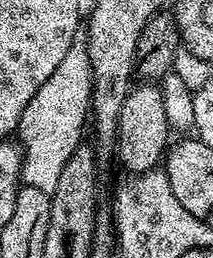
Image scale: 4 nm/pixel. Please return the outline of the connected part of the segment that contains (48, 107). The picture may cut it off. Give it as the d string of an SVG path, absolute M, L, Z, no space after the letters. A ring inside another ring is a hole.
M80 23L73 41L64 55L63 62L56 67L44 86L29 100L16 130L22 146L21 182L52 194L60 181L60 172L68 163L72 152L82 143L82 127L89 116L91 95L91 61L87 51L87 29Z

